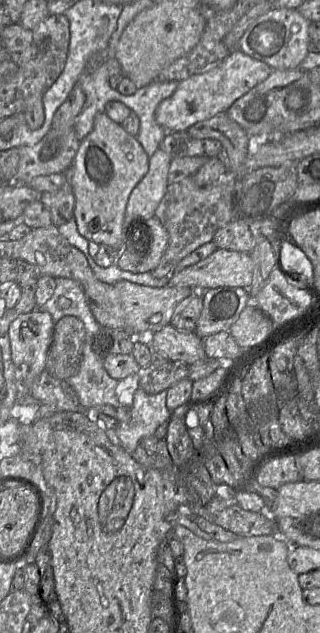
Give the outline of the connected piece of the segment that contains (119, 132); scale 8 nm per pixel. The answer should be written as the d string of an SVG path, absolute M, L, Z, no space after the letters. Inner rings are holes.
M105 112L98 113L92 131L80 142L69 168L69 181L75 197L73 218L79 233L89 241L105 244L118 250L123 244L123 223L132 190L149 170L149 156L136 137L125 131L122 124L111 120Z

